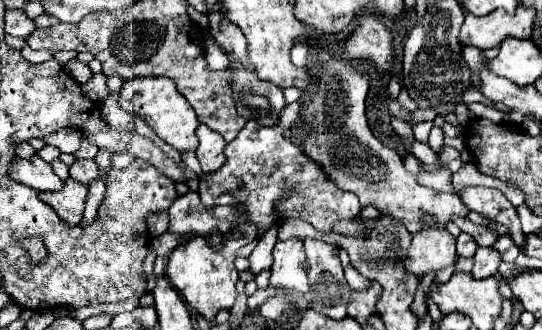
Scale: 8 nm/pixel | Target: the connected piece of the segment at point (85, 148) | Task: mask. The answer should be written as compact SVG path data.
M82 135L82 139L80 139L80 149L74 153L74 157L76 157L76 159L94 159L94 157L96 157L96 151L98 151L98 147L96 147L94 143L90 143L90 141L86 139L86 135Z

